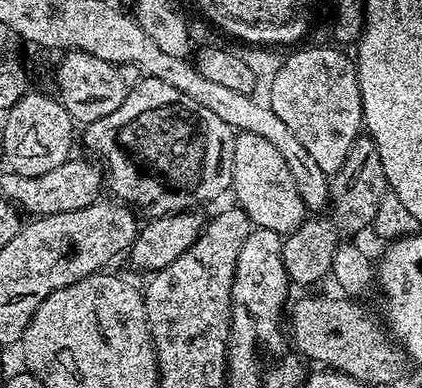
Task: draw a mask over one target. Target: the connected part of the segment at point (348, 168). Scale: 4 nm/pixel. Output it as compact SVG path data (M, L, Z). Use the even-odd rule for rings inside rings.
M366 134L359 135L353 146L349 146L349 154L345 158L345 163L341 165L341 170L337 170L330 177L330 182L331 220L327 214L319 214L304 220L297 231L286 233L283 242L283 261L292 285L315 284L323 275L326 277L330 273L333 254L337 254L341 243L339 235L342 232L359 232L362 228L367 230L372 227L382 199L389 192L385 166L381 166L377 142L373 142Z

